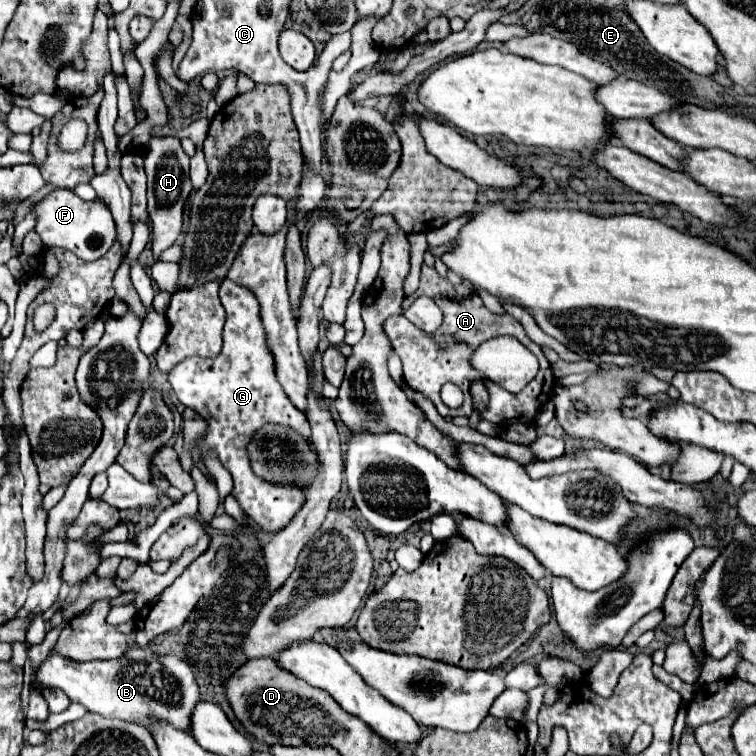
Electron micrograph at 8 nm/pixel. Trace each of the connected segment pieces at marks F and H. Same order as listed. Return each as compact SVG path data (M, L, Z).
M53 190L43 200L35 202L31 212L37 218L35 232L41 236L45 246L61 246L71 250L81 260L97 260L111 248L115 240L115 222L109 208L97 200L85 202L73 190Z
M153 138L149 142L147 158L147 212L151 218L153 258L159 260L161 252L177 242L183 228L183 206L191 194L189 156L183 152L179 138Z

